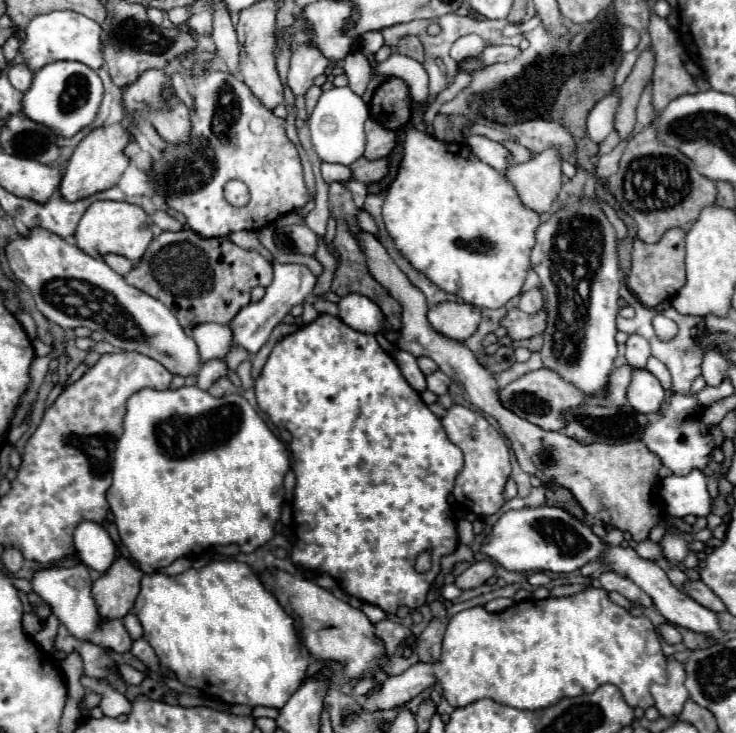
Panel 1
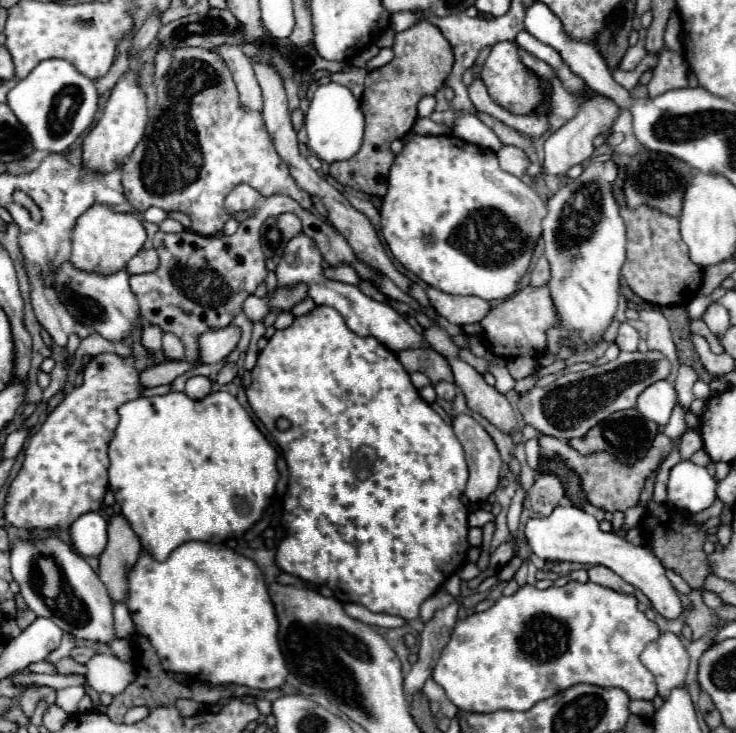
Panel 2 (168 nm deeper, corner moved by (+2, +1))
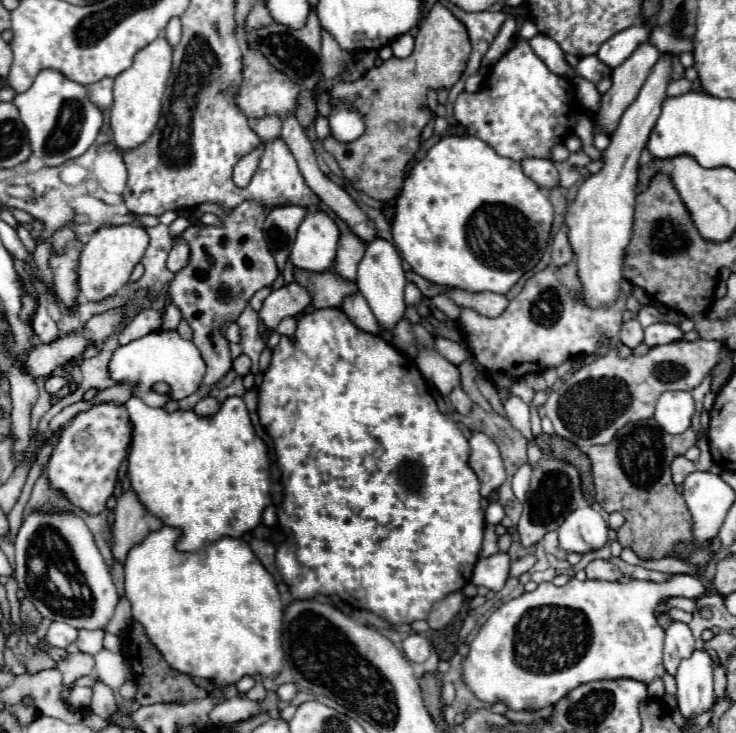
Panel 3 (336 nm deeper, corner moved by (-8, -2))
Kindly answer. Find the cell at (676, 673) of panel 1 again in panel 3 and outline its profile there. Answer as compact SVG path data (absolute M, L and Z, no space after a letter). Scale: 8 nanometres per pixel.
M674 621L666 629L664 639L664 667L670 675L676 675L676 667L682 659L690 657L694 653L694 637L686 623Z

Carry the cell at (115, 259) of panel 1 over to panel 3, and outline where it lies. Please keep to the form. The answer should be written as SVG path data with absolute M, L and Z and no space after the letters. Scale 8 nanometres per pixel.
M176 241L176 247L172 247L172 251L168 255L168 261L166 261L168 271L172 271L172 273L180 271L188 263L188 253L190 253L188 245L184 241Z

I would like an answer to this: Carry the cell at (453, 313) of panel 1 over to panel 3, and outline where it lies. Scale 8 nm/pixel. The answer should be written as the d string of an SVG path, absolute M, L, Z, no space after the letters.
M450 289L446 291L446 295L458 305L458 307L466 307L466 309L474 309L484 317L498 317L506 307L508 307L508 299L504 295L498 293L468 293L462 289Z

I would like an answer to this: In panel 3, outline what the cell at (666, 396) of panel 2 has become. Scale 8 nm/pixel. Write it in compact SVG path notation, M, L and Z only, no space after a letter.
M666 391L656 403L654 419L666 433L680 435L690 427L692 415L694 401L688 391Z

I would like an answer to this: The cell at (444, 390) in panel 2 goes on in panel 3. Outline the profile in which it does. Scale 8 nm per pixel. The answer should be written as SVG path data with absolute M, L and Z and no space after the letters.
M458 385L458 387L454 387L454 391L450 393L450 401L452 401L454 409L456 409L458 413L462 413L462 415L466 415L466 413L470 411L470 407L472 407L470 397L462 391L462 387L460 387L460 385Z

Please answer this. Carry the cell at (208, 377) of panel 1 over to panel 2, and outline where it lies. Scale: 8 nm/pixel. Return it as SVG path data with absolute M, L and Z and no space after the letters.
M194 376L186 382L186 396L190 396L192 400L202 400L204 396L208 396L212 390L212 382L206 376Z

